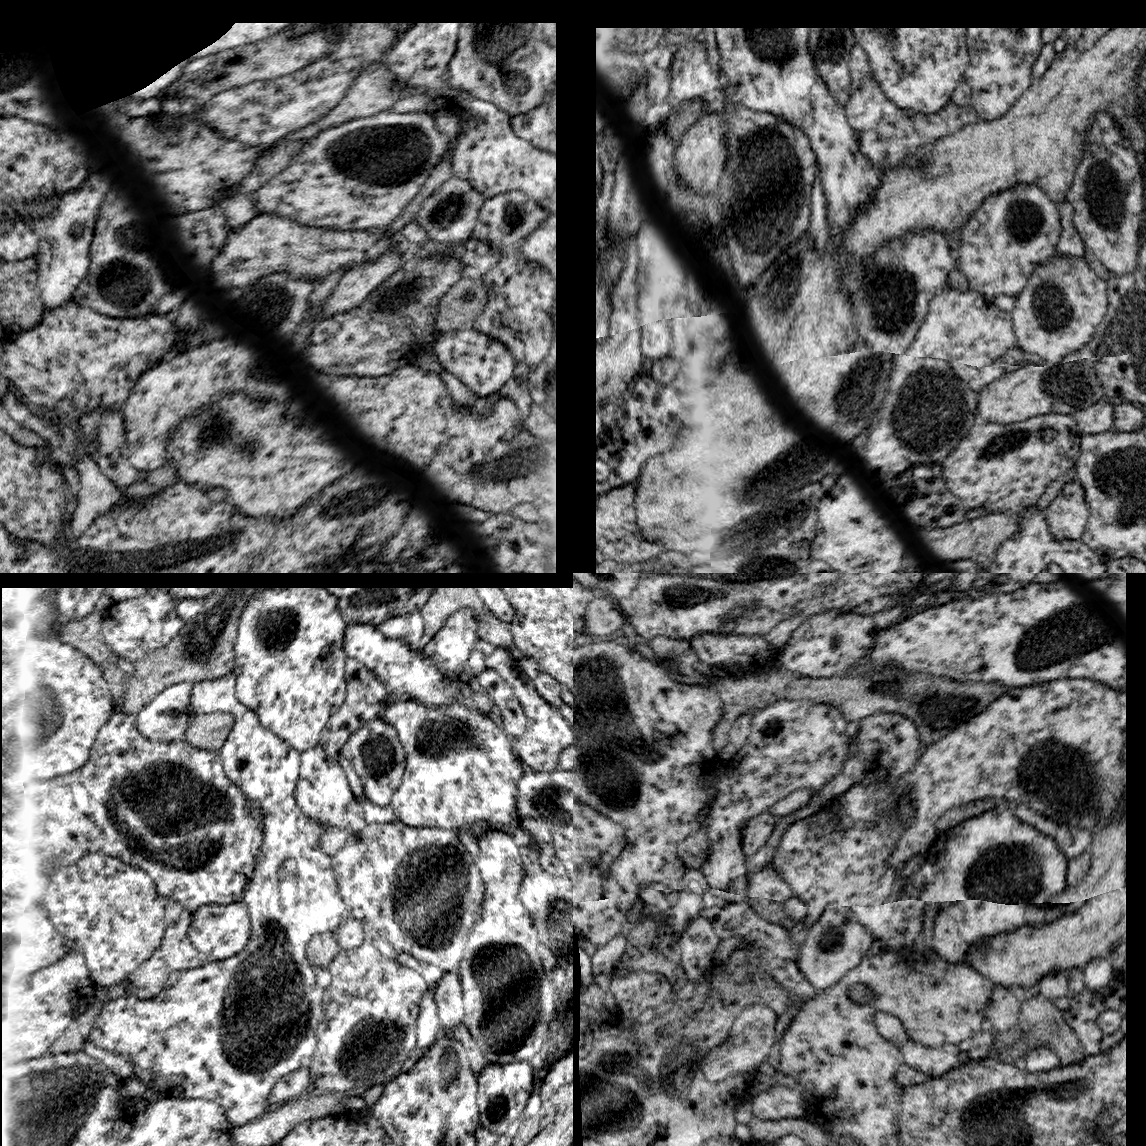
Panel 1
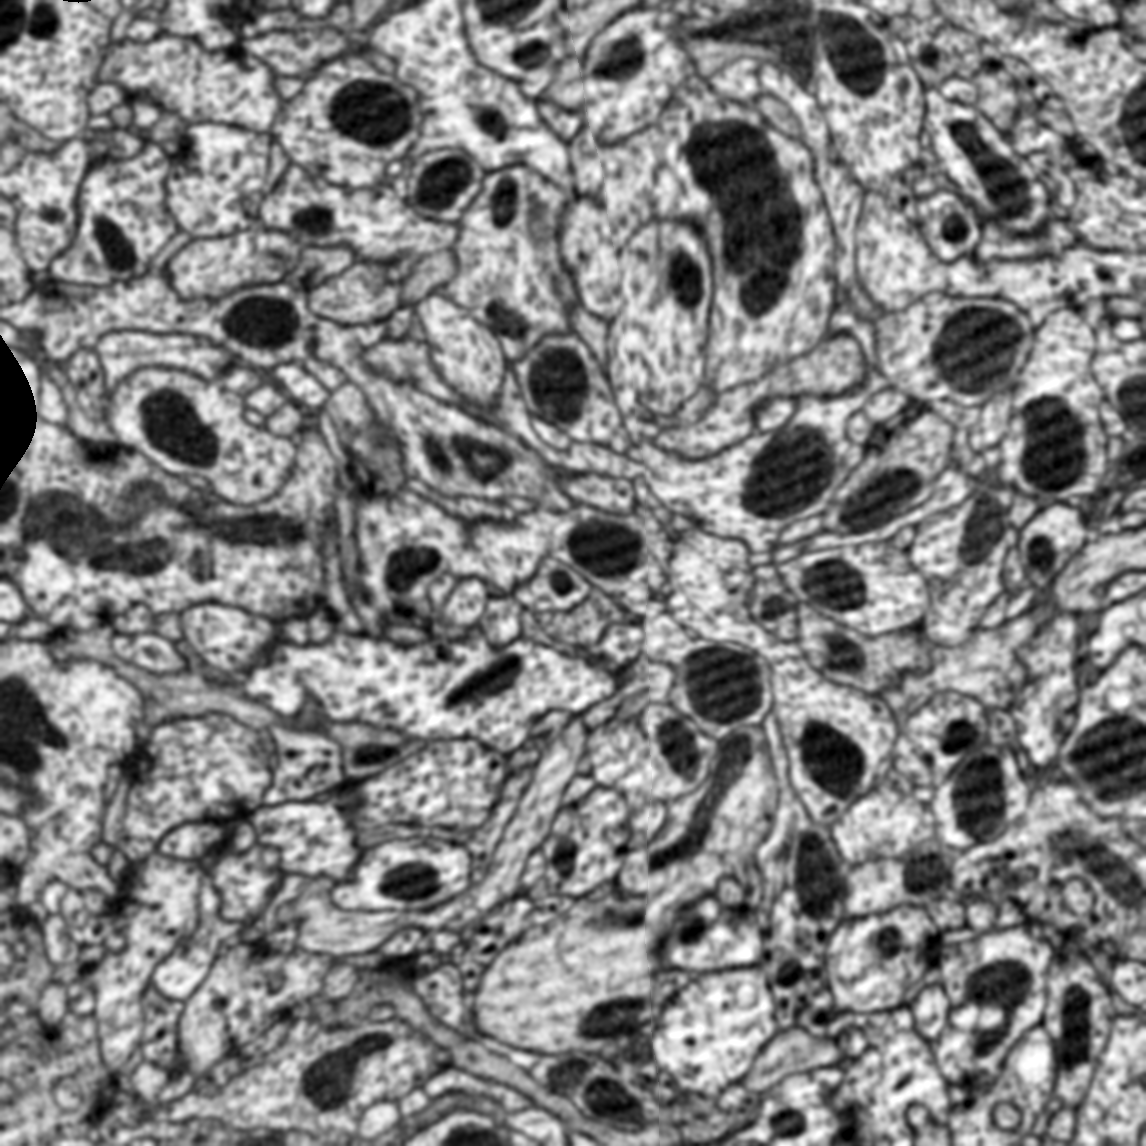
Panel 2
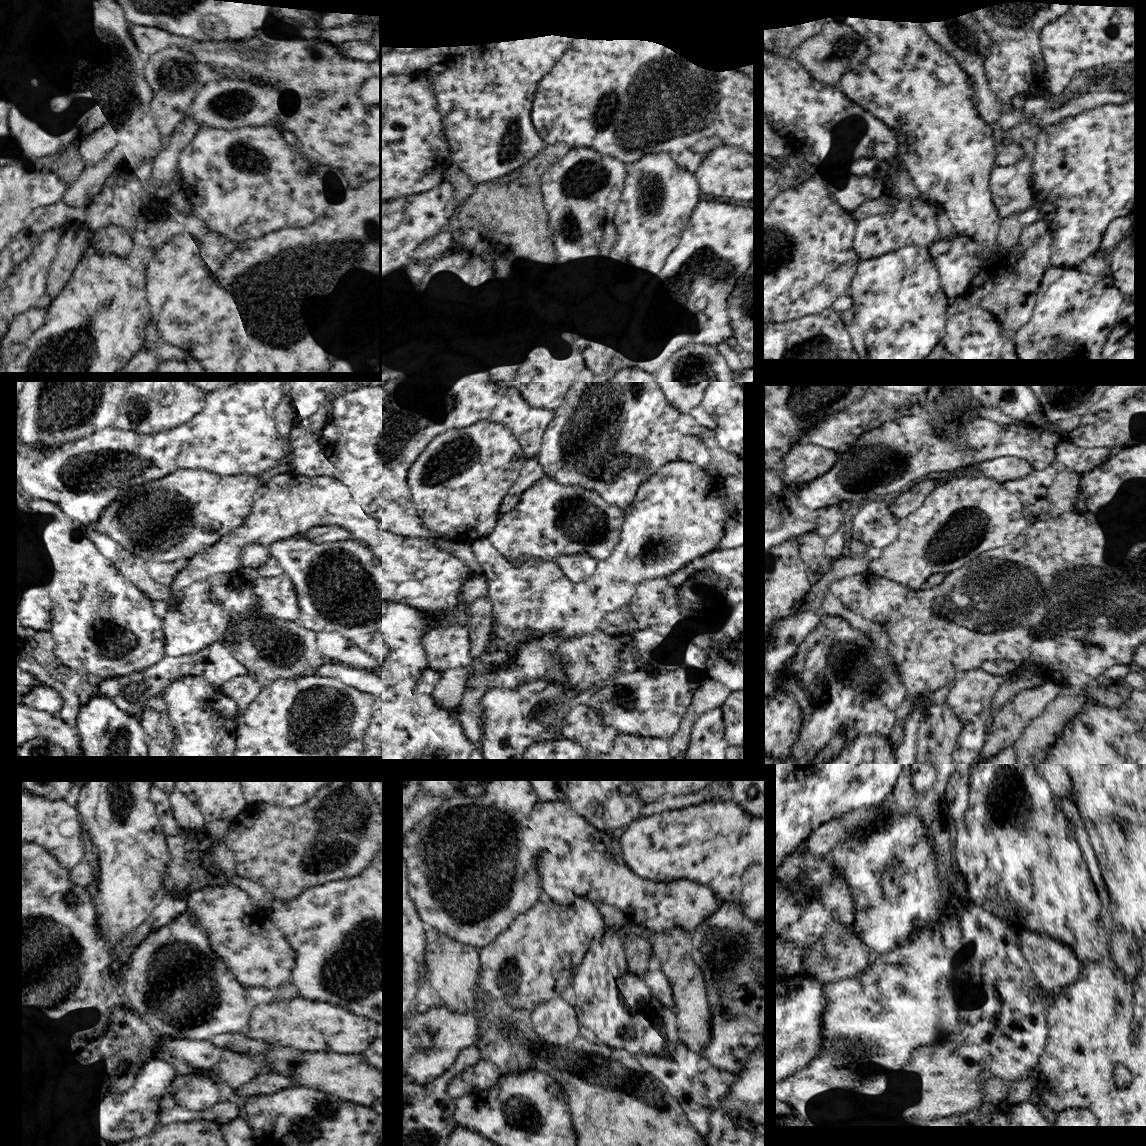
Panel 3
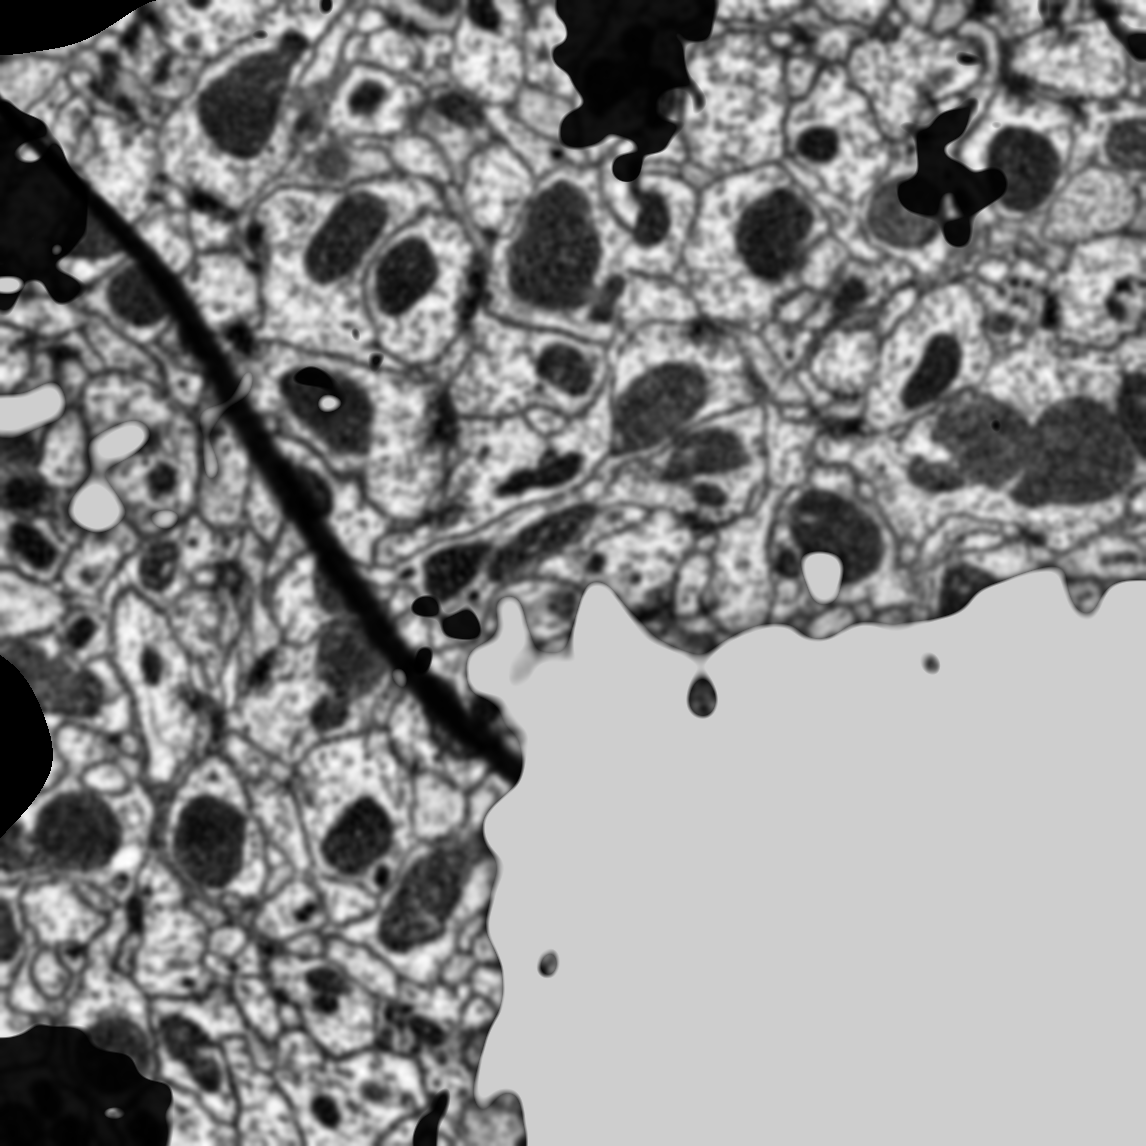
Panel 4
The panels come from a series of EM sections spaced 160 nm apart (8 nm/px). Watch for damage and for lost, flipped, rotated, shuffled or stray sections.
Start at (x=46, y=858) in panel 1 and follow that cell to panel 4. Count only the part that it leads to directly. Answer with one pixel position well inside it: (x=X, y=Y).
(x=312, y=249)

